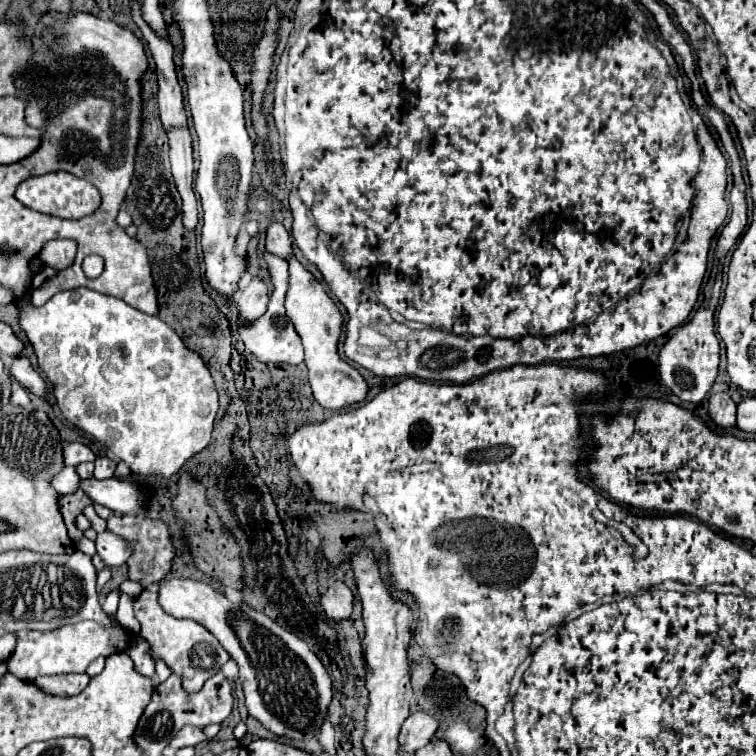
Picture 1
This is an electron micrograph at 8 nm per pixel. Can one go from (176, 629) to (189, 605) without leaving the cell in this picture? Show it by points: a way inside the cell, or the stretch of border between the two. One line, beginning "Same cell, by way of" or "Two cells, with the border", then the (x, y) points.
Two cells, with the border (158, 586), (160, 606), (164, 609), (164, 612), (179, 619), (193, 620), (207, 628), (231, 658)

